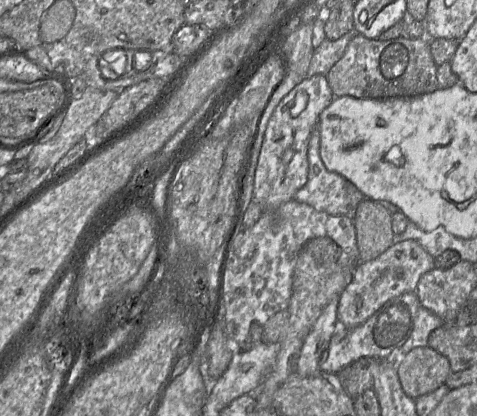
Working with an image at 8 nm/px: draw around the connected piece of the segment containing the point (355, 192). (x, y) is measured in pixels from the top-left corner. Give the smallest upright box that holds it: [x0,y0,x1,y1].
[294,120,366,217]

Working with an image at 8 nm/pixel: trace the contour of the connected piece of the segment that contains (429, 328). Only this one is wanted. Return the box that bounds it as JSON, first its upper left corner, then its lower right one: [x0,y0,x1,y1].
[386,307,444,361]

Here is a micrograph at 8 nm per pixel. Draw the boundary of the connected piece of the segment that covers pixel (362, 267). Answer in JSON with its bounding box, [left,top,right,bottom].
[337,240,435,328]

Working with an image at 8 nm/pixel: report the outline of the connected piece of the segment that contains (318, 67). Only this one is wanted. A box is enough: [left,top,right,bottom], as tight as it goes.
[306,29,359,77]

